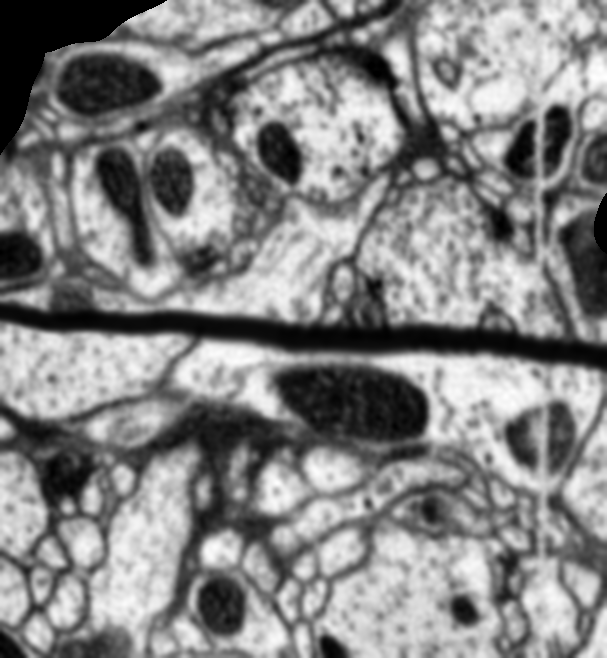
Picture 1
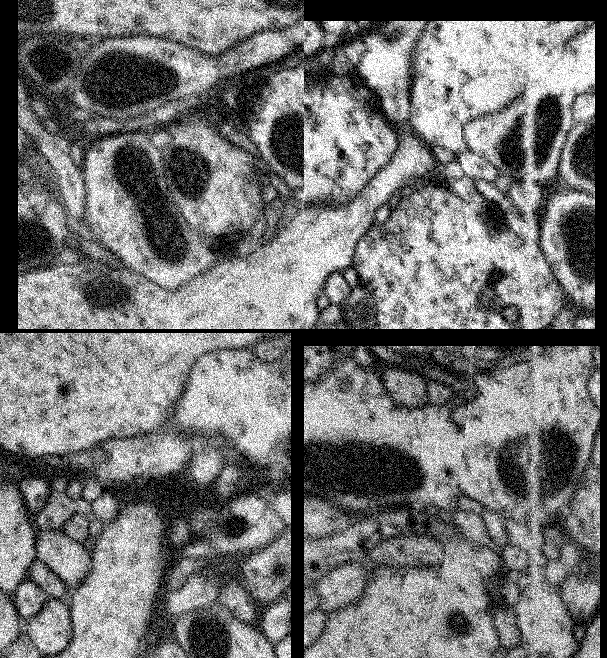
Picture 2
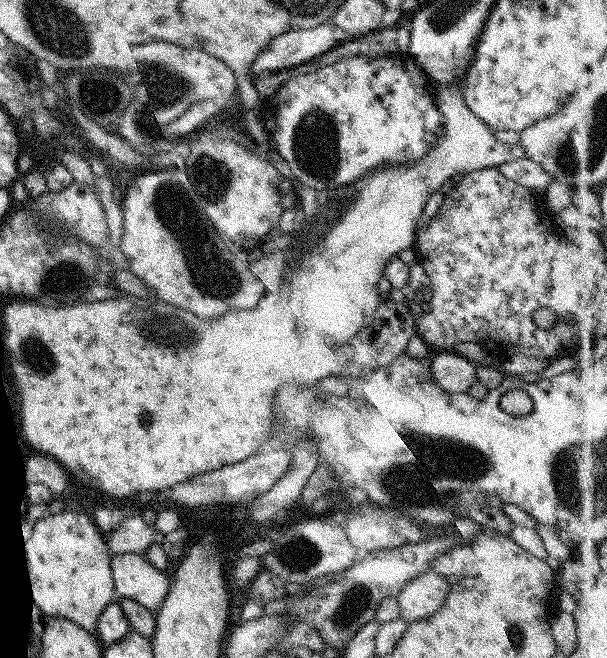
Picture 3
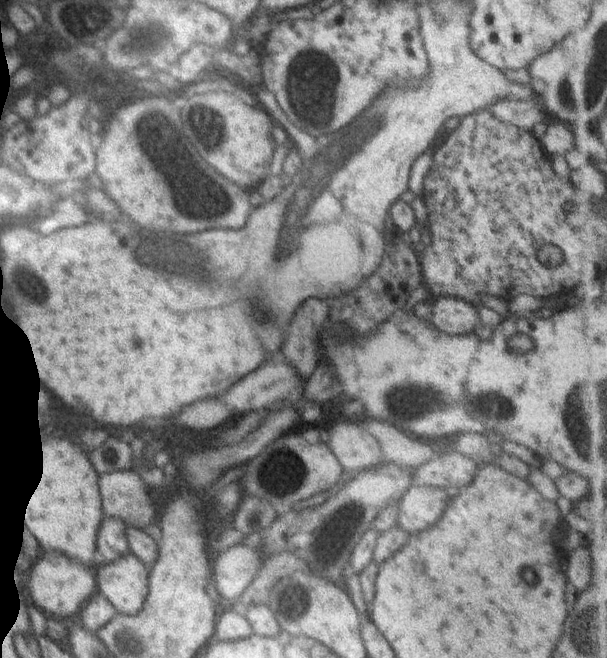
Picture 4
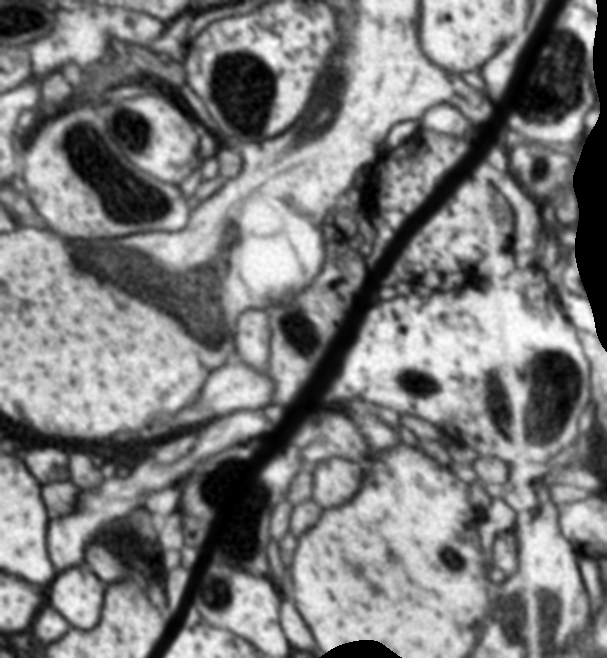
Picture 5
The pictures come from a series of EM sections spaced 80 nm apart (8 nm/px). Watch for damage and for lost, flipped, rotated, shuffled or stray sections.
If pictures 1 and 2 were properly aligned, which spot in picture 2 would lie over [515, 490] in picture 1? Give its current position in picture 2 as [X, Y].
[506, 510]

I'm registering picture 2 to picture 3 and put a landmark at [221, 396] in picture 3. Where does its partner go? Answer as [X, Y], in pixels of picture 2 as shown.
[145, 365]

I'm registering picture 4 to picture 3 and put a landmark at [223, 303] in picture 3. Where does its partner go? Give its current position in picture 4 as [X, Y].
[206, 225]

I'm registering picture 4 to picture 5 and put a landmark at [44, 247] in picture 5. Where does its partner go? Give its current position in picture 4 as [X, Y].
[113, 240]

